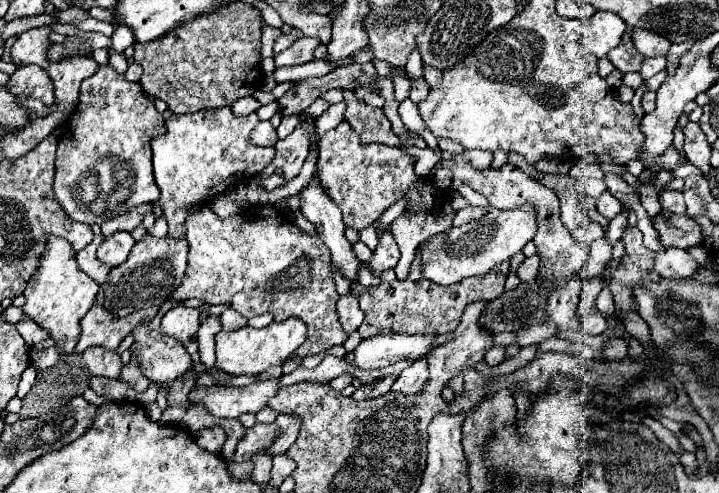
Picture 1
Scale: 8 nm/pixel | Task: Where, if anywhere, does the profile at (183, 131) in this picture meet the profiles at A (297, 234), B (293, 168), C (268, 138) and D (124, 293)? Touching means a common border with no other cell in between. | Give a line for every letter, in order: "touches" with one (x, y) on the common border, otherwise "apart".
A: touches (185, 225)
B: touches (274, 154)
C: touches (254, 144)
D: touches (176, 239)

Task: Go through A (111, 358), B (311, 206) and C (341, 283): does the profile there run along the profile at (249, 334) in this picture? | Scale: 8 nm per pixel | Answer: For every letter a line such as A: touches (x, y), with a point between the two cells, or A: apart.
A: apart
B: apart
C: apart

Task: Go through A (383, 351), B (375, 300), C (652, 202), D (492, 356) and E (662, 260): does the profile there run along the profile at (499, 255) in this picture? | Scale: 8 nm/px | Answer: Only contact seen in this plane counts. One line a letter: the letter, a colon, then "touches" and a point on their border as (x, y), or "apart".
A: apart
B: touches (456, 282)
C: apart
D: apart
E: apart

